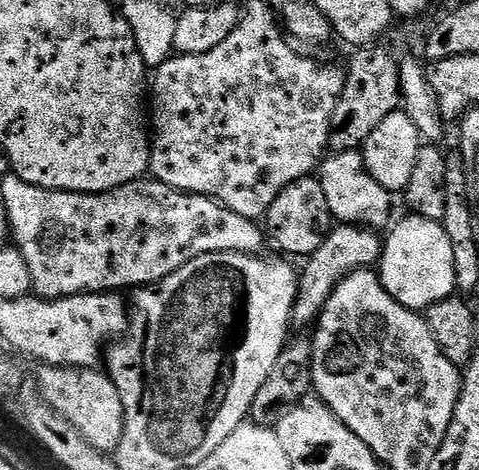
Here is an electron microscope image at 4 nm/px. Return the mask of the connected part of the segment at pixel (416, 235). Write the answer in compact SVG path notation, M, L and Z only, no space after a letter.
M413 214L407 217L389 229L391 232L388 238L385 237L381 249L378 273L380 282L390 296L404 307L422 312L457 291L454 251L451 250L450 236L446 234L441 221Z

